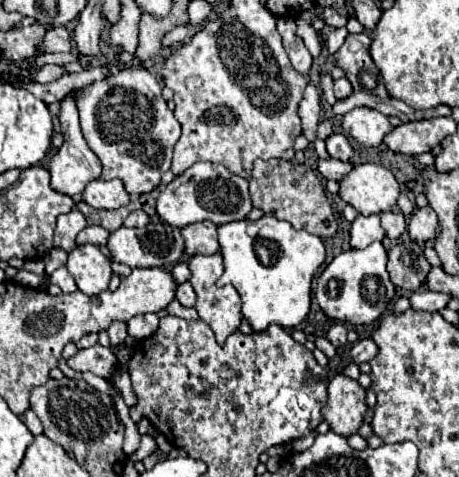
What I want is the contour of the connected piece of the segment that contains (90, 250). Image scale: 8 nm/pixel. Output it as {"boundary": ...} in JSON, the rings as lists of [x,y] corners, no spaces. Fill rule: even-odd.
{"boundary":[[[79,245],[67,257],[67,269],[85,295],[99,295],[109,287],[111,261],[95,245]]]}

